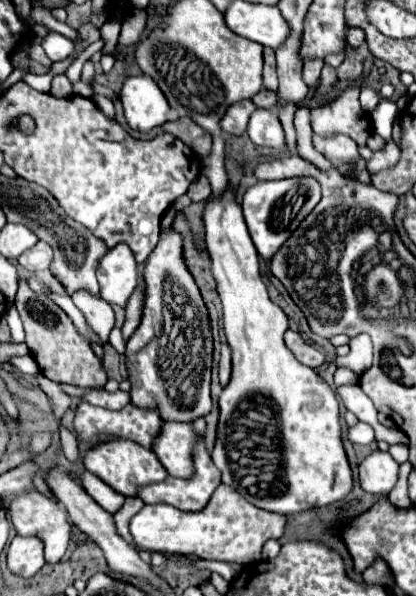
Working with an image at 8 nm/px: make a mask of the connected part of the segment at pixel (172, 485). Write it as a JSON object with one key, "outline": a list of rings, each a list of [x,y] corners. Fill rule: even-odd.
{"outline":[[[203,417],[201,419],[195,419],[193,421],[193,431],[195,431],[195,447],[193,447],[193,477],[189,479],[177,479],[177,477],[167,477],[165,481],[161,483],[149,483],[145,487],[139,487],[137,489],[137,497],[143,499],[143,503],[147,505],[155,505],[155,503],[167,503],[167,505],[173,505],[181,511],[187,511],[187,513],[195,513],[195,511],[201,511],[207,507],[213,491],[221,485],[221,471],[213,465],[211,461],[211,455],[207,451],[205,446],[205,430],[206,422]]]}

